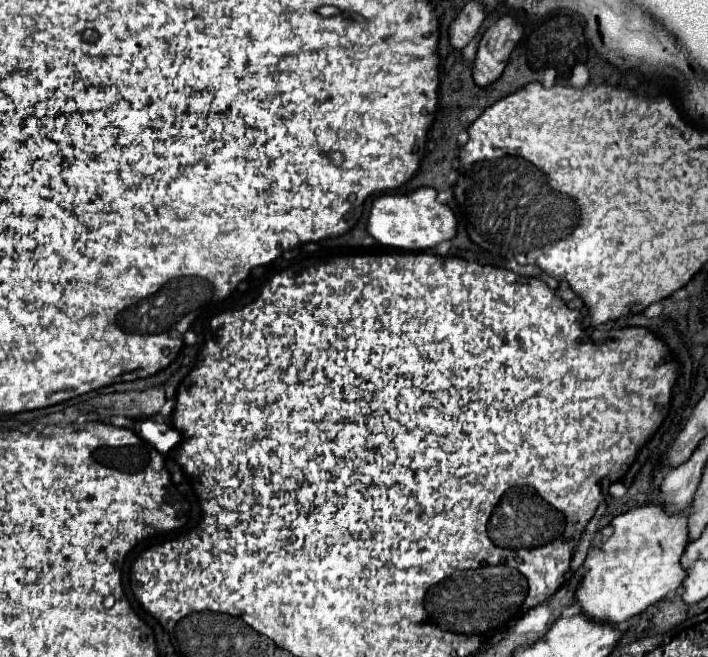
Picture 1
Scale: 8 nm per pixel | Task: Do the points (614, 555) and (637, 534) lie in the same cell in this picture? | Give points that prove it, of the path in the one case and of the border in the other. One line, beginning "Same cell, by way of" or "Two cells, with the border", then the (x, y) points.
Same cell, by way of (632, 552)

